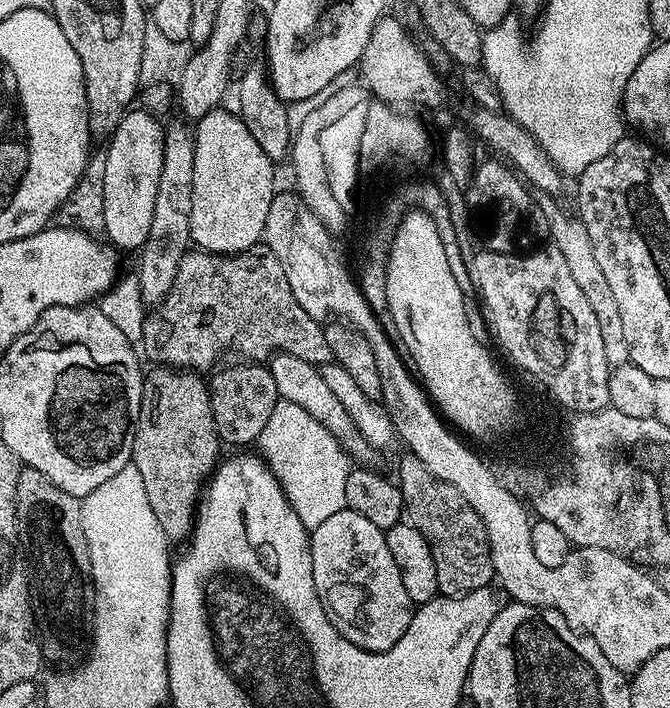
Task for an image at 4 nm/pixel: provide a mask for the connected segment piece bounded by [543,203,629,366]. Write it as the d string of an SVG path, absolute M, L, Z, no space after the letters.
M556 204L543 205L544 217L548 219L547 235L552 236L551 243L562 250L562 258L566 258L574 283L586 294L586 302L590 302L594 315L598 317L598 330L602 334L602 347L606 350L606 362L609 366L629 363L626 337L622 331L622 317L618 314L618 305L611 287L602 275L594 255L594 246L590 243L590 234L586 234L586 226L578 218L568 220L568 216Z

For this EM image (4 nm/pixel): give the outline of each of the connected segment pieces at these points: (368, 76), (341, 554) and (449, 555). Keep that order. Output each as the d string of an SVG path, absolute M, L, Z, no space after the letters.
M386 14L372 28L370 42L358 65L358 72L364 75L363 83L373 96L393 106L421 104L424 108L440 108L448 100L448 88L436 77L430 61L424 57L422 49L408 37L408 32L392 17Z
M347 510L338 514L330 514L322 526L311 529L310 558L314 562L314 590L326 610L326 618L330 618L330 626L342 634L354 646L362 646L362 650L385 652L406 634L406 626L410 626L414 605L410 594L406 594L406 586L402 586L402 574L398 574L398 566L394 566L394 557L390 554L390 546L386 546L385 529L374 526L362 514Z
M404 454L400 460L398 483L407 519L415 524L422 538L426 538L430 554L434 554L439 595L464 596L479 588L489 587L493 583L494 573L486 530L466 498L462 498L454 486L434 478L434 474L430 474L430 470L426 470L422 462L411 454Z

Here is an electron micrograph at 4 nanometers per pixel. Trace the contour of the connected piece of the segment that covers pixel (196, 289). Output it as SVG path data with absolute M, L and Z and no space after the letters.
M263 242L250 246L245 252L239 252L236 256L218 256L214 252L199 250L185 252L182 262L178 266L178 274L174 278L174 284L170 286L170 290L164 295L163 300L145 315L142 352L145 357L148 355L150 359L156 360L152 362L157 365L191 370L197 374L204 374L215 369L217 367L216 360L222 359L227 352L241 352L244 355L241 357L248 362L264 362L275 353L285 352L286 354L294 354L294 358L302 358L302 362L310 362L317 366L333 363L330 342L326 342L324 324L314 319L310 314L306 314L306 310L302 310L302 306L298 306L298 298L294 298L294 290L290 290L290 282L286 282L286 274L282 270L281 264L278 263L278 258L274 258L274 250L270 250Z

